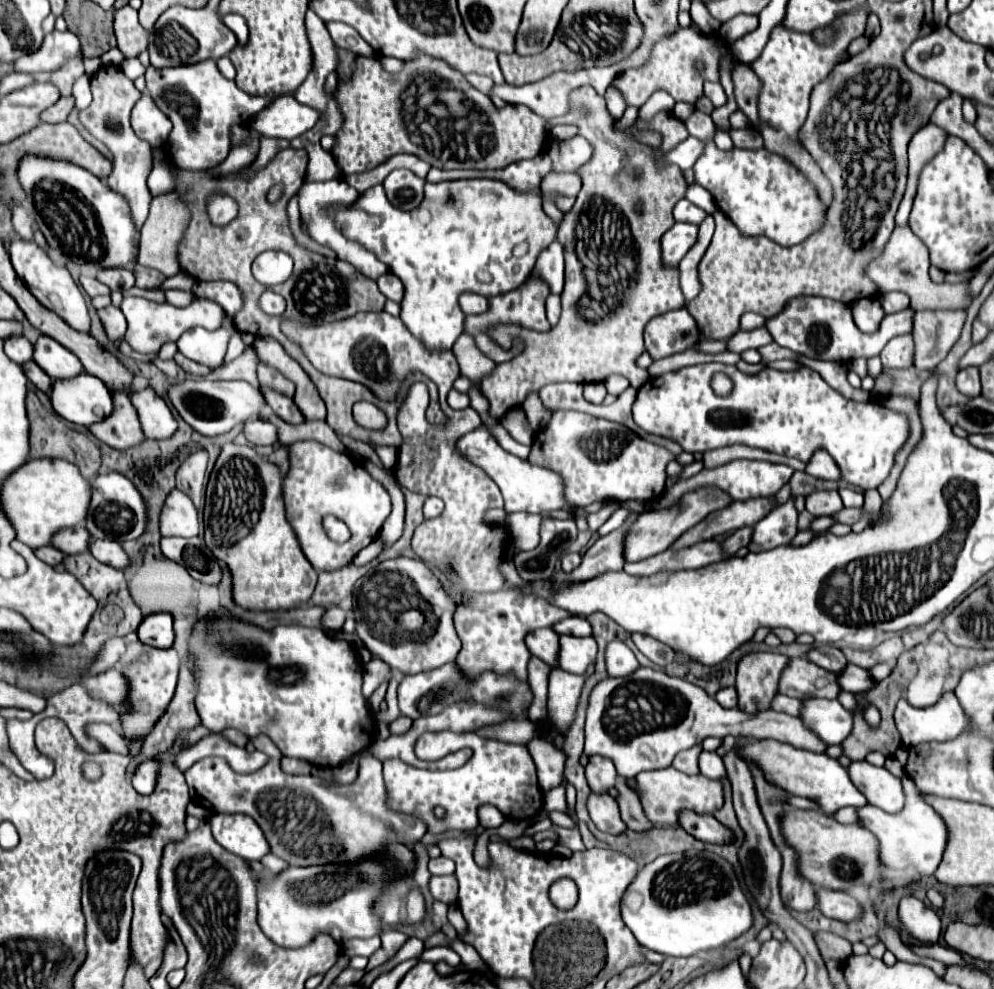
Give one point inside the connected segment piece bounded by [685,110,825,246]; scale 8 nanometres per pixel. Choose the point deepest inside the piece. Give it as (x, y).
(766, 194)

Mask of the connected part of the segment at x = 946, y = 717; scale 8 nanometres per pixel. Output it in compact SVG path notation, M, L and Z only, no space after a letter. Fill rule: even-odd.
M945 692L939 698L939 702L935 702L933 706L927 706L927 708L915 708L907 700L899 700L897 708L895 708L895 724L897 724L897 730L901 732L903 746L907 746L907 748L923 744L923 742L955 740L959 734L963 734L965 730L969 730L973 726L971 718L965 714L963 706L959 704L959 700L953 692Z

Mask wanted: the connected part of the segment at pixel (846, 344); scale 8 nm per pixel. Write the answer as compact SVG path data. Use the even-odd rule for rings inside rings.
M797 296L791 298L785 308L775 314L773 318L767 318L765 328L773 336L773 340L789 348L797 354L803 354L807 358L817 358L817 360L835 360L835 362L851 362L855 358L873 358L877 356L885 342L897 334L909 334L911 332L911 316L913 310L901 310L895 314L887 314L879 326L877 332L873 334L863 334L853 318L851 318L851 308L849 304L831 300L831 298L819 298L819 296Z

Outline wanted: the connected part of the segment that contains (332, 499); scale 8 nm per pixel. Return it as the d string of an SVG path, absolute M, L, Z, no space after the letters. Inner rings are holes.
M317 440L291 444L289 458L291 468L285 476L283 494L285 510L289 524L293 526L305 552L305 558L317 572L333 572L351 564L353 556L357 556L359 550L369 546L379 536L383 522L391 514L393 506L387 488L379 480L375 480L361 462L355 462L351 456L331 450ZM327 514L337 516L349 526L351 538L347 542L337 544L327 538L321 524L323 516Z

